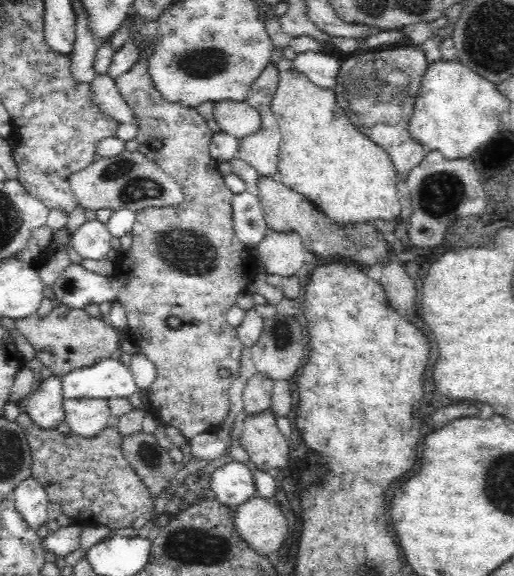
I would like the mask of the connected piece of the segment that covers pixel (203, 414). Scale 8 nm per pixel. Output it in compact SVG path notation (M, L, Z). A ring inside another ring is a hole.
M155 45L145 47L145 52L141 53L141 59L135 63L135 66L130 71L127 71L127 73L116 77L117 90L121 93L121 98L127 102L127 106L131 108L132 113L135 113L135 118L139 122L137 133L138 150L159 165L165 173L169 174L181 186L181 192L183 192L184 197L183 201L177 203L177 205L145 208L136 213L136 220L130 231L132 235L131 248L125 251L119 261L117 261L114 276L121 283L118 300L127 310L128 322L126 329L128 337L155 364L157 370L155 381L147 389L150 399L149 407L152 414L154 414L159 422L176 427L177 431L181 432L188 440L200 433L215 433L220 429L223 420L227 417L227 413L229 413L229 385L238 372L243 344L239 342L236 328L228 325L226 313L231 307L237 304L237 297L247 291L247 285L250 284L250 281L255 276L255 265L253 258L249 255L249 249L234 235L232 199L235 193L225 183L224 175L218 169L218 161L211 157L209 145L211 135L213 135L212 129L207 126L207 121L201 116L196 107L185 107L179 103L167 101L160 95L160 91L157 91L151 74L149 74L149 58L151 58L152 53L155 53L154 47ZM154 141L159 141L160 147L154 146ZM169 315L175 315L175 317L181 319L182 327L180 329L171 330L167 326L165 321Z

